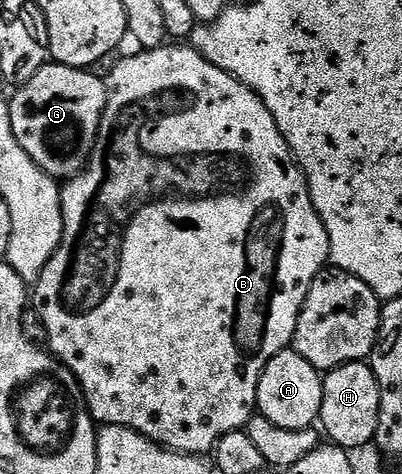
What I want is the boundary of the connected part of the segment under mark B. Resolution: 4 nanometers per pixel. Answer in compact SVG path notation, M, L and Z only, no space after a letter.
M166 45L156 47L150 51L144 49L136 52L138 55L129 55L113 71L113 83L111 79L111 90L109 99L105 103L105 112L101 118L101 131L97 135L97 143L93 147L93 153L89 156L89 165L79 174L74 175L60 188L62 205L62 239L61 244L54 251L54 255L47 261L42 275L38 277L35 286L31 291L31 307L37 310L37 315L41 318L41 323L45 326L45 335L49 338L47 347L52 354L56 355L57 360L67 369L71 369L73 376L81 383L81 391L85 395L85 400L89 406L89 411L98 424L108 425L110 427L126 427L132 431L138 431L140 435L146 435L153 439L162 447L167 447L171 451L181 451L185 455L205 455L212 452L227 433L240 431L248 428L249 419L257 411L257 386L259 377L263 369L268 365L269 359L275 357L278 353L286 350L293 342L295 325L299 321L301 307L305 304L307 293L315 281L315 277L321 271L326 270L329 258L329 238L327 229L311 201L309 186L305 180L305 174L301 172L301 166L298 165L289 150L289 143L279 133L275 125L275 117L263 105L263 101L251 90L245 83L239 82L235 77L231 77L223 69L211 65L198 51L193 50L189 45Z

